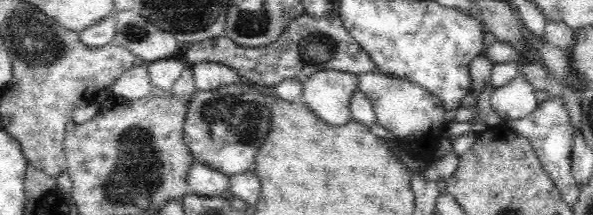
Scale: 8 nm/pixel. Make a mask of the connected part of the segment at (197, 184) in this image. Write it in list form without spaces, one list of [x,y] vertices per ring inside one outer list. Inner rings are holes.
[[[193,163],[187,173],[187,185],[189,185],[189,195],[199,195],[205,199],[227,197],[229,177],[203,163]]]

